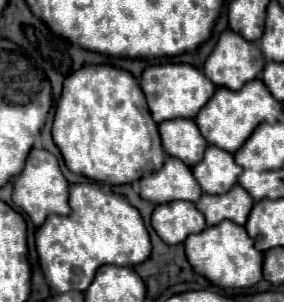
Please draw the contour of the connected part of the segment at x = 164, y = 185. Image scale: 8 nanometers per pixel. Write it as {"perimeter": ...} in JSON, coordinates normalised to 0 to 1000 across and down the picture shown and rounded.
{"perimeter":[[[588,520],[574,560],[496,593],[496,652],[546,679],[623,666],[623,659],[694,672],[708,646],[715,632],[694,593],[680,586],[673,553],[658,553],[623,520]]]}

